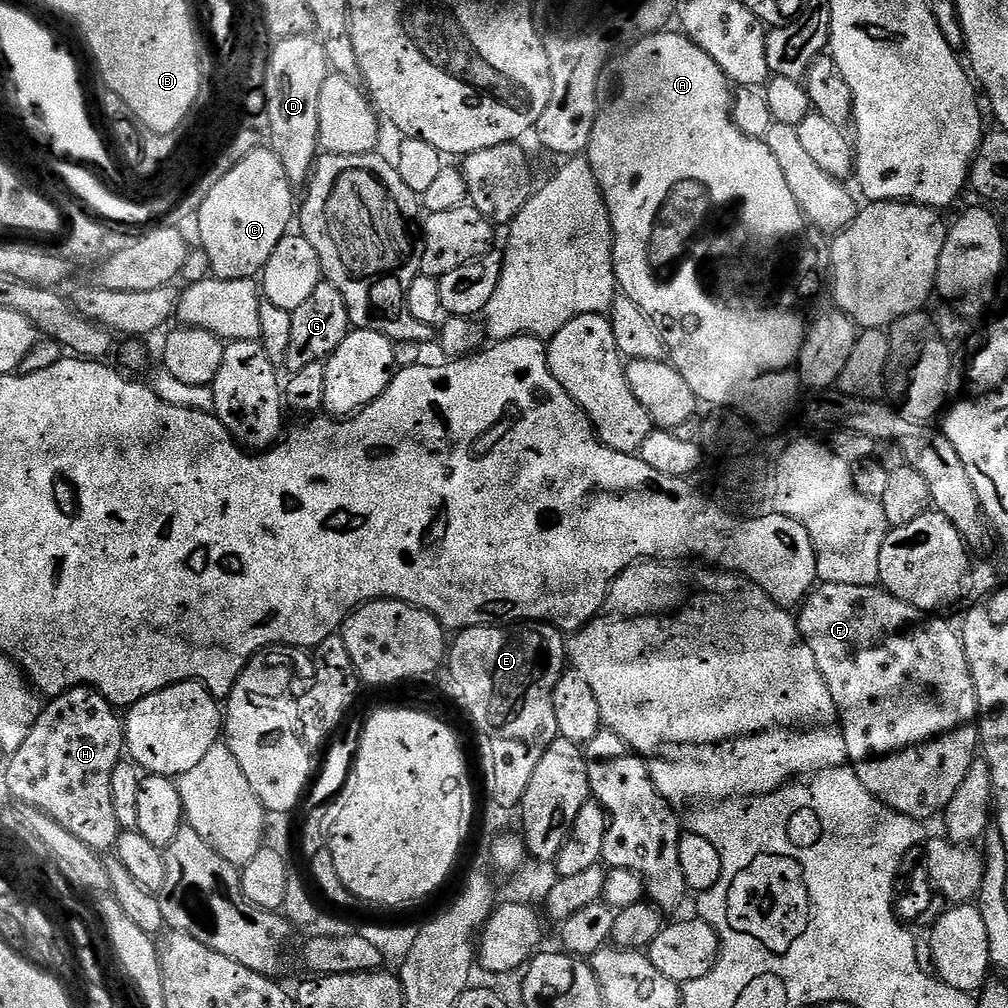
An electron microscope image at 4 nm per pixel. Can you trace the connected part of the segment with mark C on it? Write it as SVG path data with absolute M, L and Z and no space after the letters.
M263 146L246 155L242 162L238 162L205 194L205 200L194 216L194 223L196 222L196 228L200 231L199 247L209 255L212 263L211 275L215 279L251 280L263 273L266 262L270 262L270 254L274 254L274 246L278 246L278 242L289 235L288 223L291 220L293 223L294 209L298 204L298 200L292 197L292 191L294 185L286 174L286 166L282 166L276 152Z

